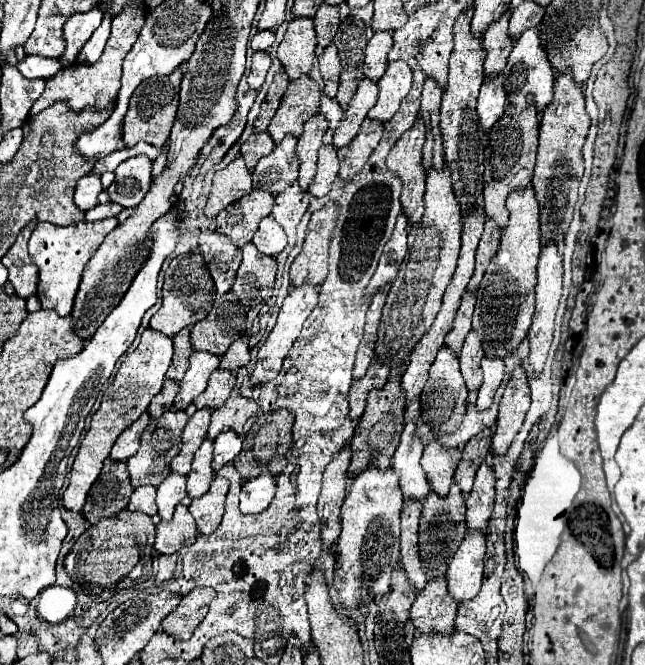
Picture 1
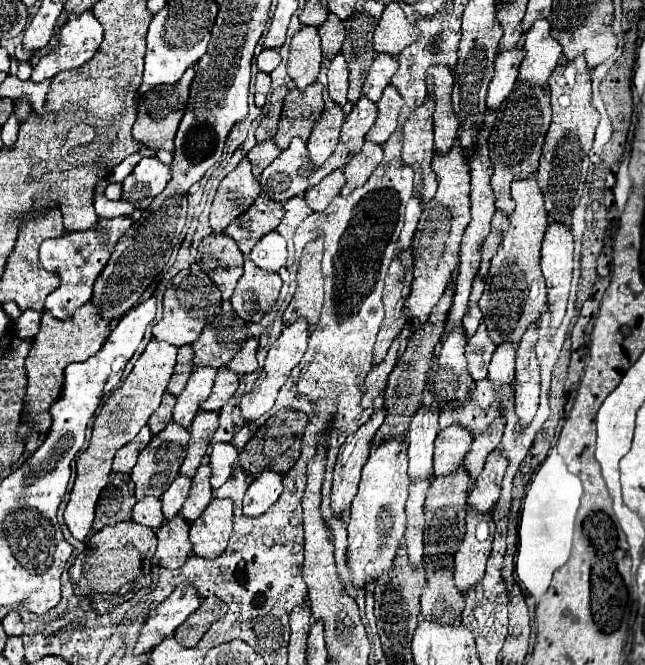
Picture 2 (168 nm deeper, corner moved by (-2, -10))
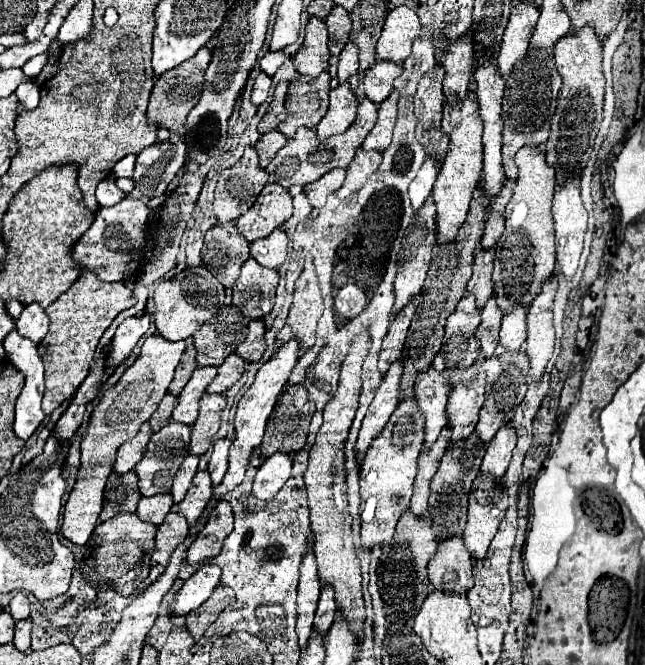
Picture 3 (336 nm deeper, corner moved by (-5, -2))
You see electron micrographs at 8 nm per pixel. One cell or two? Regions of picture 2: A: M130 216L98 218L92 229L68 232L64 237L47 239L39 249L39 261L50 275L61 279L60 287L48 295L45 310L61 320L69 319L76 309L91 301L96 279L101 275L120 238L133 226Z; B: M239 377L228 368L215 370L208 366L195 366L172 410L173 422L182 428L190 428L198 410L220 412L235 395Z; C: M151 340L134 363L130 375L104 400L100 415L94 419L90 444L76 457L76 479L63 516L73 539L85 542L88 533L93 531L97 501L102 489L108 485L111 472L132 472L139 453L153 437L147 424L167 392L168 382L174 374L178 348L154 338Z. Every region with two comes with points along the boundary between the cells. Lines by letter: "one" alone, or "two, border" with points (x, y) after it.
A: one
B: two, border (217, 370), (211, 390), (200, 404), (201, 409)
C: two, border (146, 425), (115, 453), (111, 462), (111, 471)

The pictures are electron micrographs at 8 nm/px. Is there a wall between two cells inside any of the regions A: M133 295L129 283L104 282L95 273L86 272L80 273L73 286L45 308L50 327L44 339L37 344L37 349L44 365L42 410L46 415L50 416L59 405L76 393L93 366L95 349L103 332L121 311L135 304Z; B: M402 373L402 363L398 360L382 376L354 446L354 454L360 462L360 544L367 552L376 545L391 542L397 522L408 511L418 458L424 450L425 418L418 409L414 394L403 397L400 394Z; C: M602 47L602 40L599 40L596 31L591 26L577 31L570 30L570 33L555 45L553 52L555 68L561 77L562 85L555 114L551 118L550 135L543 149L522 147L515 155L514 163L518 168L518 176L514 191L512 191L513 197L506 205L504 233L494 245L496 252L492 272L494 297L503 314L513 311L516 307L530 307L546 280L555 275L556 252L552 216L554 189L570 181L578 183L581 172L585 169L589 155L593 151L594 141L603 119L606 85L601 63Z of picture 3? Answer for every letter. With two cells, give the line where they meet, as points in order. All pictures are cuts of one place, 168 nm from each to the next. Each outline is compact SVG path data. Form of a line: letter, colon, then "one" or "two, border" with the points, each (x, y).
A: one
B: two, border (401, 396), (399, 402), (389, 415), (388, 420), (369, 445), (360, 462)
C: two, border (543, 149), (545, 161), (555, 171), (556, 185)

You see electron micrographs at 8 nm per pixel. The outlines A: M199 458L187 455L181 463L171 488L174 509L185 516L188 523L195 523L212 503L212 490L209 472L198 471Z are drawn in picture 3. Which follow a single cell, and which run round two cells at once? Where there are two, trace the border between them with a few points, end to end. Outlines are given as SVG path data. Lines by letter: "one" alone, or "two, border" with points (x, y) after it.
A: two, border (198, 471), (192, 478), (183, 498), (175, 505)

